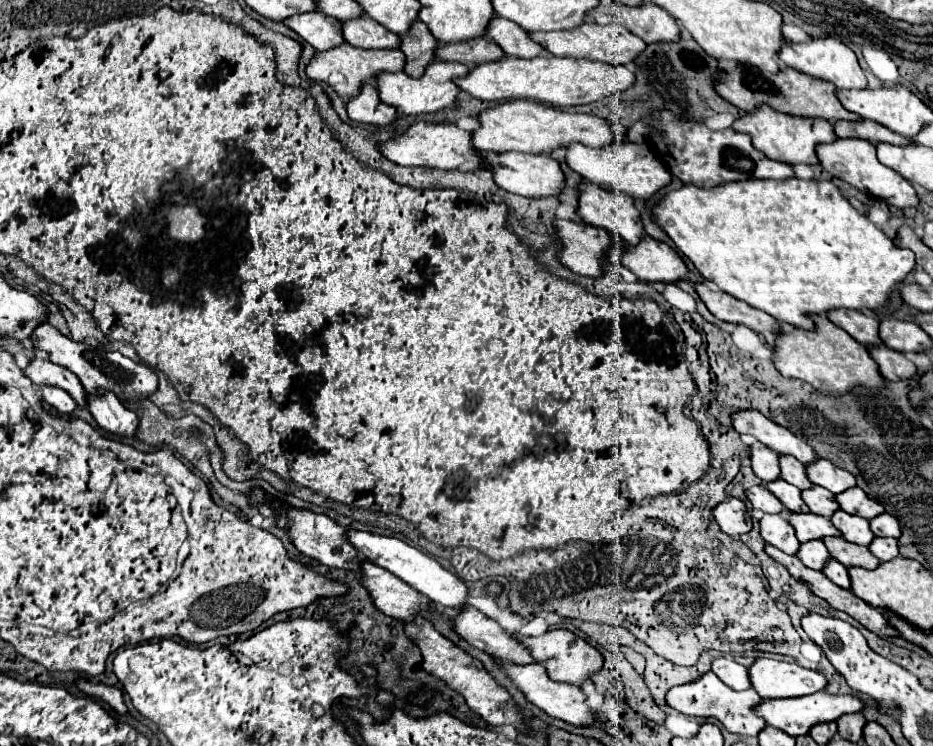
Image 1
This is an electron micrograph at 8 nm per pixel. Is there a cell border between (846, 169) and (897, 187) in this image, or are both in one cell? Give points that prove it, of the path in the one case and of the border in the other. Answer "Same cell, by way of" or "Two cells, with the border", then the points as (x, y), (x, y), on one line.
Same cell, by way of (854, 165)

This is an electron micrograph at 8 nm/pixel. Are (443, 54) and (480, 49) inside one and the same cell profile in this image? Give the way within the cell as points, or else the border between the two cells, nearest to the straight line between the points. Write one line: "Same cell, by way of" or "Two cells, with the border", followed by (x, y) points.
Same cell, by way of (452, 56)

